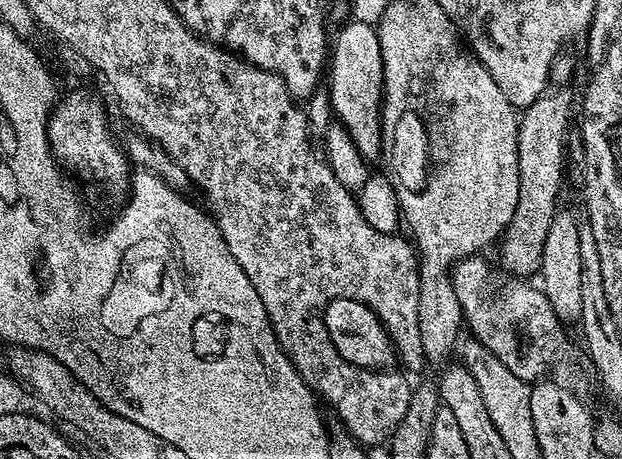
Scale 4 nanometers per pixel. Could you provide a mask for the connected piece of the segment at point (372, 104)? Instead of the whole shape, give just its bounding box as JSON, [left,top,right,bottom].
[327,19,385,162]

